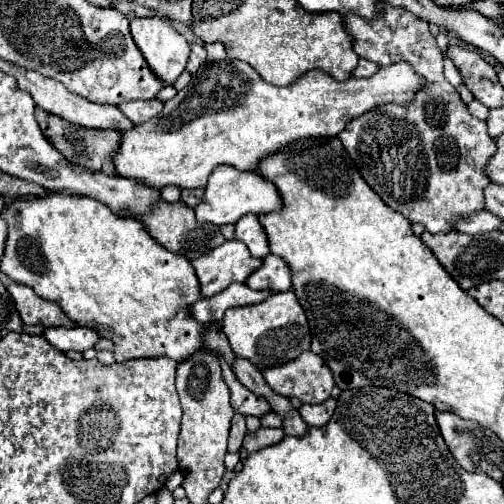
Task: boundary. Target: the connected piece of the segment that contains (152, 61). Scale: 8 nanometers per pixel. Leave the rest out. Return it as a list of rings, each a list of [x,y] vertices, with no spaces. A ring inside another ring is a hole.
[[[137,17],[131,21],[131,35],[153,73],[167,85],[183,73],[189,57],[187,39],[161,17]]]

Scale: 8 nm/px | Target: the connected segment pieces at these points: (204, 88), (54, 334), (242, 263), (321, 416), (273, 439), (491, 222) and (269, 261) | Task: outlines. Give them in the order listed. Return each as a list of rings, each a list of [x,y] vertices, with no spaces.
[[[205,43],[205,49],[207,61],[185,89],[181,89],[171,101],[165,101],[165,115],[123,133],[121,147],[115,155],[115,167],[121,177],[139,179],[159,189],[165,185],[177,185],[181,189],[205,187],[211,171],[221,163],[229,163],[239,171],[257,171],[265,157],[285,149],[285,145],[309,137],[337,137],[341,129],[345,129],[345,125],[355,117],[361,117],[361,113],[369,113],[389,103],[405,107],[425,87],[425,77],[417,75],[409,63],[393,63],[389,67],[381,67],[367,79],[349,77],[341,83],[333,81],[323,71],[311,71],[299,77],[293,85],[277,87],[267,83],[249,63],[227,57],[221,43]]]
[[[57,327],[57,329],[45,329],[45,339],[61,351],[71,351],[71,349],[85,351],[93,349],[101,341],[101,335],[97,329],[89,327],[75,327],[75,329]]]
[[[225,241],[221,247],[191,261],[199,279],[201,297],[211,297],[223,291],[229,283],[245,283],[247,277],[261,265],[261,259],[253,259],[249,249],[241,241]]]
[[[329,397],[327,401],[317,403],[317,405],[305,403],[305,405],[301,405],[299,411],[301,411],[301,417],[305,419],[307,425],[325,425],[325,421],[329,421],[329,417],[333,415],[335,405],[337,405],[337,401],[333,397]]]
[[[261,427],[257,431],[247,431],[245,433],[245,439],[243,439],[243,449],[247,453],[253,453],[253,451],[259,451],[263,447],[269,447],[269,445],[275,445],[279,443],[281,439],[285,437],[285,433],[281,429],[269,429],[269,427]]]
[[[479,211],[479,213],[473,213],[473,215],[465,217],[465,219],[461,219],[459,225],[457,225],[457,229],[459,229],[461,233],[471,233],[471,235],[475,235],[475,233],[495,231],[495,229],[501,227],[501,223],[503,223],[501,217],[497,217],[497,215],[489,213],[489,211]]]
[[[267,255],[263,259],[263,265],[249,277],[247,285],[255,291],[265,291],[265,289],[271,289],[273,293],[289,291],[291,289],[291,269],[277,255]]]

